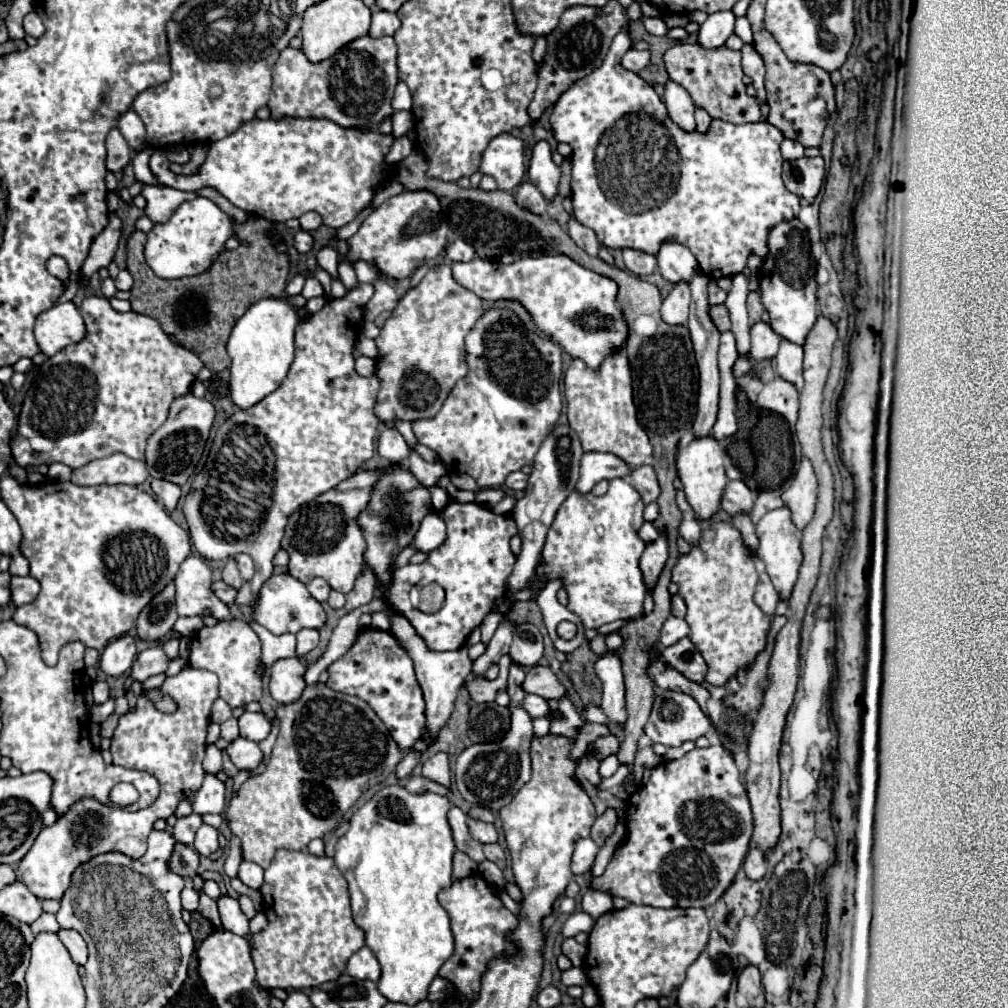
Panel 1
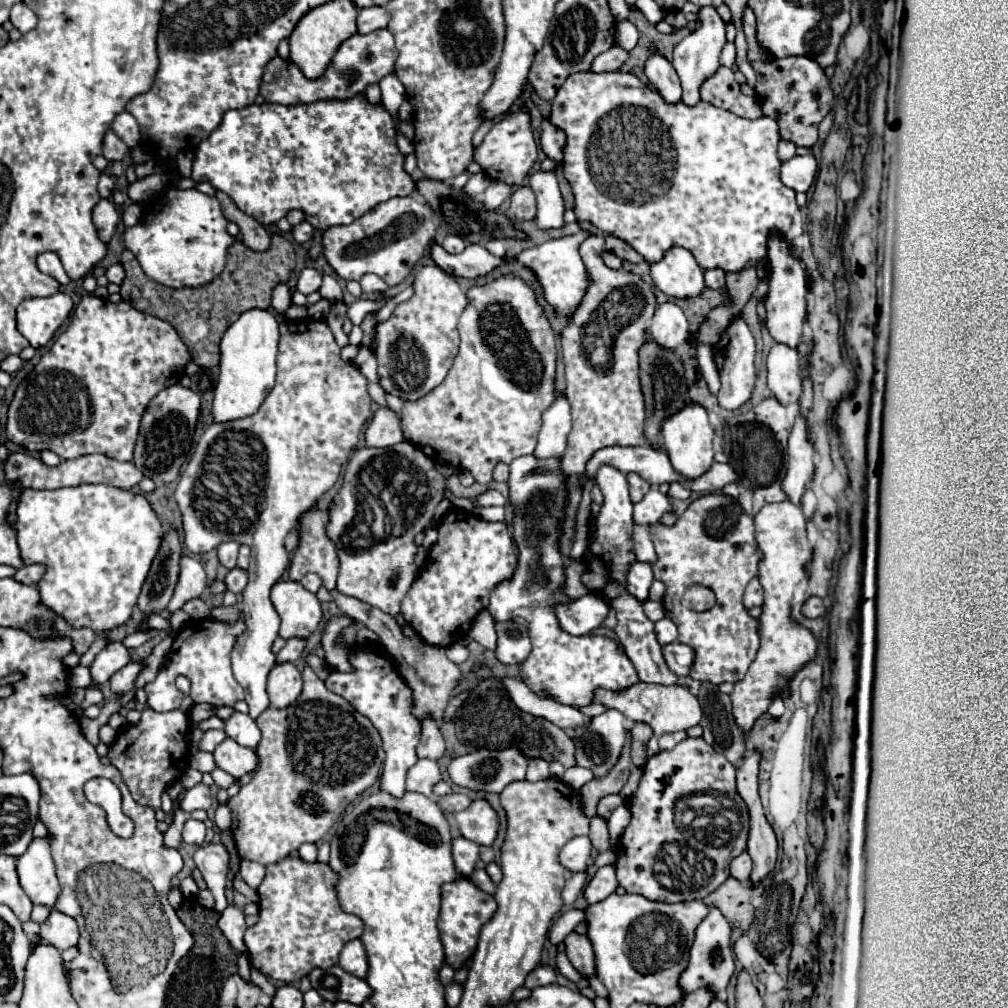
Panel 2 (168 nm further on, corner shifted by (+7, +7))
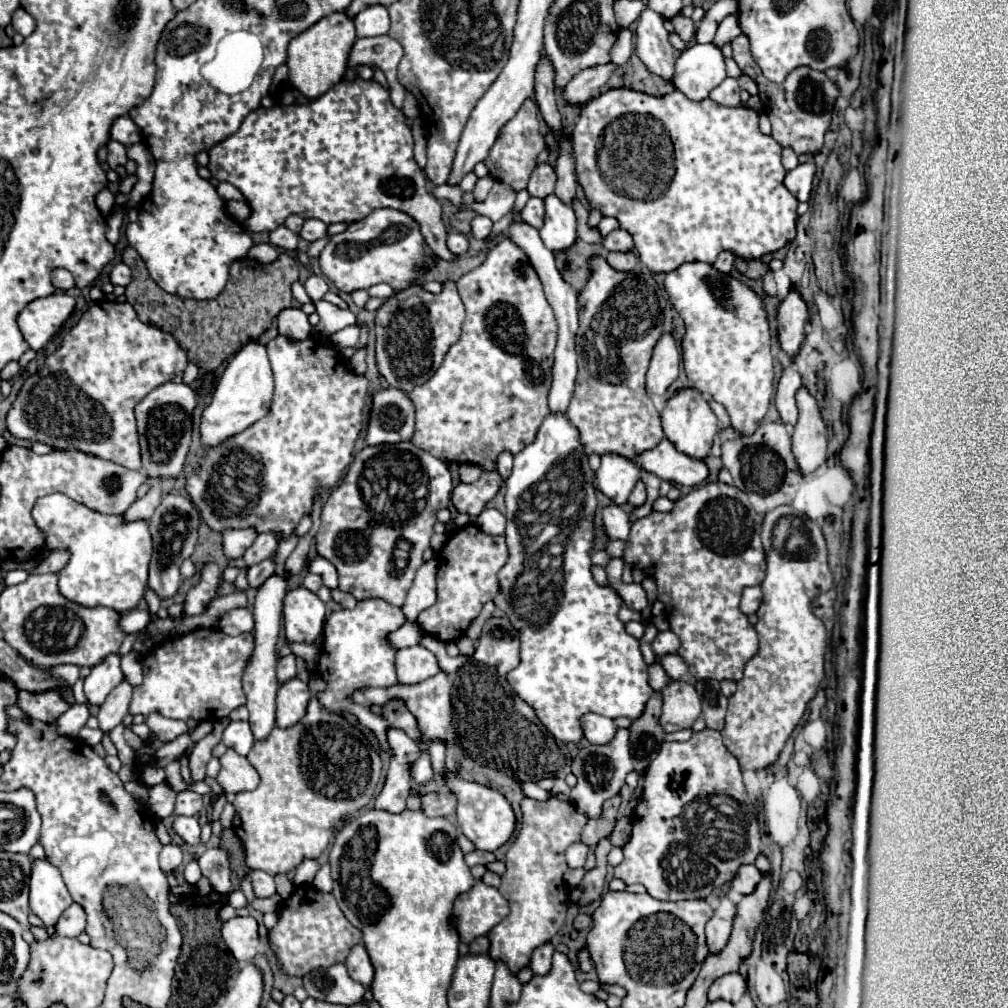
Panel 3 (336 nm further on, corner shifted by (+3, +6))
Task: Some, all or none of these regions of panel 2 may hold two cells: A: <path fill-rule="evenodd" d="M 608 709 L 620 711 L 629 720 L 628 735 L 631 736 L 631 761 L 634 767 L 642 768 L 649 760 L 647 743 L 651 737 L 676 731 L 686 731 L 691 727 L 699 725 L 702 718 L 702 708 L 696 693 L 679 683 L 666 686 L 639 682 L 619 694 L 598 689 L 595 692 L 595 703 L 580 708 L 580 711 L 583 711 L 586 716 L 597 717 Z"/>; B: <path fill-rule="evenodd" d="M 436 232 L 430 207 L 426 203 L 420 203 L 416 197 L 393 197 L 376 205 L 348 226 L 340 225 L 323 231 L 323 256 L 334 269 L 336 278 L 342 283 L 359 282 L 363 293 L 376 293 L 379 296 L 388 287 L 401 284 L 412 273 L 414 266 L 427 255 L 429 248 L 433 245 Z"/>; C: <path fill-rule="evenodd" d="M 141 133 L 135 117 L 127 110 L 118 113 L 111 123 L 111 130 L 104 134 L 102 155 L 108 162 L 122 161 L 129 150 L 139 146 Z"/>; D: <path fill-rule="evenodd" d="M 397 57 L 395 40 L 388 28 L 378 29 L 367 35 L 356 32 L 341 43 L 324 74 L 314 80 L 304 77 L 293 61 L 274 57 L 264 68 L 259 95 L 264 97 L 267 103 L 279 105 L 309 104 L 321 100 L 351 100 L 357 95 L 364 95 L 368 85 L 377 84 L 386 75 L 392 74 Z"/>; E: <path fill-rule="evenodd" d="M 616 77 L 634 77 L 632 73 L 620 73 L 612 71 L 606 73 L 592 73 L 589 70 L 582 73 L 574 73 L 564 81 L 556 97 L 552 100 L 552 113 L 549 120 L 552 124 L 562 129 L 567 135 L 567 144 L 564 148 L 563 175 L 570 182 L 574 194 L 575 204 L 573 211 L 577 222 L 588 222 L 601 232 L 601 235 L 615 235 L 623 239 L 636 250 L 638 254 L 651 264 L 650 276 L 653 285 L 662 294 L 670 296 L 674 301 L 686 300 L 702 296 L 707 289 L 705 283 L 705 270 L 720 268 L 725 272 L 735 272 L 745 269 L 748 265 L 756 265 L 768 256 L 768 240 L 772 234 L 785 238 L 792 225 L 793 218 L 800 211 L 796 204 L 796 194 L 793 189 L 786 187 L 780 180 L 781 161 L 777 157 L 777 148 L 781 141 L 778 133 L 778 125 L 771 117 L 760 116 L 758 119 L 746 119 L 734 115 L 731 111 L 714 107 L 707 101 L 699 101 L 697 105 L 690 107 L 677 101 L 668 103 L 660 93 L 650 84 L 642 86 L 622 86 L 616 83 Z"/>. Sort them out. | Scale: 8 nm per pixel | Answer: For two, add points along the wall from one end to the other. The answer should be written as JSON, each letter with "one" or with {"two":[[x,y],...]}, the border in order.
{"A":{"two":[[630,723],[642,721],[655,734]]},"B":{"two":[[359,282],[366,273],[372,273],[379,276],[389,286]]},"C":{"two":[[110,130],[120,139],[129,149]]},"D":"one","E":{"two":[[651,264],[660,260],[672,246],[682,246],[704,270]]}}

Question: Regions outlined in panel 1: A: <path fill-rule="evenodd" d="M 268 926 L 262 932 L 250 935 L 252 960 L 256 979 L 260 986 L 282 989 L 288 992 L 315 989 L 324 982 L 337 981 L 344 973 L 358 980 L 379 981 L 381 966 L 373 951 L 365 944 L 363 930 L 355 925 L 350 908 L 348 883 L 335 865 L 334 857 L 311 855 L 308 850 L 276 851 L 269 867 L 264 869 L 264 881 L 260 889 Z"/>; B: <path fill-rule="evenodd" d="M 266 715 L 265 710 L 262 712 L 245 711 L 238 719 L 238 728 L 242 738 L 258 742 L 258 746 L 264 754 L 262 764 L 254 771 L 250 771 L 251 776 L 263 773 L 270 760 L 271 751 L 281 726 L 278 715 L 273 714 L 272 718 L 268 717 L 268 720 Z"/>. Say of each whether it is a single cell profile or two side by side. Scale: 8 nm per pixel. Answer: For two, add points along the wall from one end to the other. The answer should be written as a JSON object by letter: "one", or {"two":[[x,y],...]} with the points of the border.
{"A":{"two":[[365,945],[346,961],[345,972]]},"B":{"two":[[271,718],[271,727],[267,735],[258,742]]}}

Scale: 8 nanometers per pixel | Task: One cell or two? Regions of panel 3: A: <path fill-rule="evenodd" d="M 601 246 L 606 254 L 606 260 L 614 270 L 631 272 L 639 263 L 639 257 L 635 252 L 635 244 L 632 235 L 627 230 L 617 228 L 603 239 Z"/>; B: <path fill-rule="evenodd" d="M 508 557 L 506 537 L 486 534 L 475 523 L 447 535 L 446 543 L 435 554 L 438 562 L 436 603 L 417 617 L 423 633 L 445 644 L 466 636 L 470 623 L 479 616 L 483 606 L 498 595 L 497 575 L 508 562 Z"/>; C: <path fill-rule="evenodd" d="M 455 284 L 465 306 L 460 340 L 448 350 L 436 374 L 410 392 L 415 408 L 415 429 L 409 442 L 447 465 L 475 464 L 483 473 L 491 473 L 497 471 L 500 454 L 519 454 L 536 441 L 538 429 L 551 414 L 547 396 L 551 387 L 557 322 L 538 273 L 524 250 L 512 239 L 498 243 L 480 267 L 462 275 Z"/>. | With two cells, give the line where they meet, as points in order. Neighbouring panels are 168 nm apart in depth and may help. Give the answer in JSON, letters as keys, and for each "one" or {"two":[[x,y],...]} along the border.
{"A":{"two":[[634,251],[611,250],[605,252]]},"B":"one","C":"one"}

